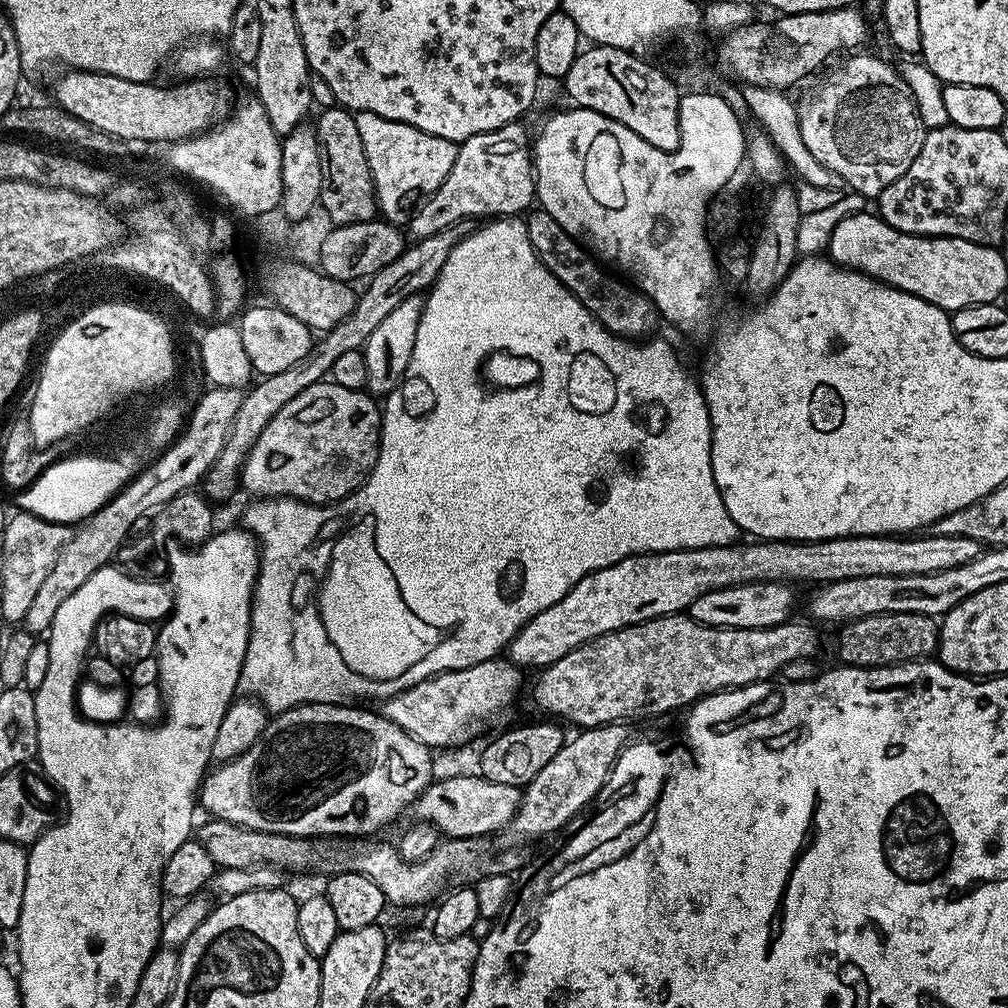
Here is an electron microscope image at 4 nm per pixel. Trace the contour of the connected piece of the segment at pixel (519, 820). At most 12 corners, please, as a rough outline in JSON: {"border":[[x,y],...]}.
{"border":[[627,723],[577,731],[523,785],[520,840],[559,830],[600,795]]}

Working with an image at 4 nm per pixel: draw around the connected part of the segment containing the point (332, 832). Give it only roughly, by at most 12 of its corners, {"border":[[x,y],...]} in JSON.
{"border":[[299,704],[198,804],[250,830],[364,838],[433,783],[379,711]]}

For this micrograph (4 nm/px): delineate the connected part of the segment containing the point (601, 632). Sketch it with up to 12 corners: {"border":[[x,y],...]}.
{"border":[[927,534],[764,540],[627,556],[506,649],[539,670],[608,632],[767,580],[819,586],[978,558]]}

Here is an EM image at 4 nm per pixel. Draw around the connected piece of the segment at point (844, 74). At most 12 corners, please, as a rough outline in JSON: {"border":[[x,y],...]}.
{"border":[[849,55],[799,105],[806,148],[876,198],[926,129],[899,71]]}

